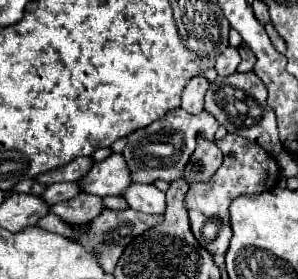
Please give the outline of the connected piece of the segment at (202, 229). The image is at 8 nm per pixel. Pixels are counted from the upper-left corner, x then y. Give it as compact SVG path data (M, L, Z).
M228 133L220 141L216 141L220 151L224 153L224 163L214 173L214 177L208 183L192 183L190 191L186 195L186 207L190 213L190 225L192 233L196 235L198 243L206 247L212 255L224 255L232 237L232 227L228 219L228 207L232 199L240 195L256 195L262 191L270 191L280 181L280 167L264 147L240 137Z

